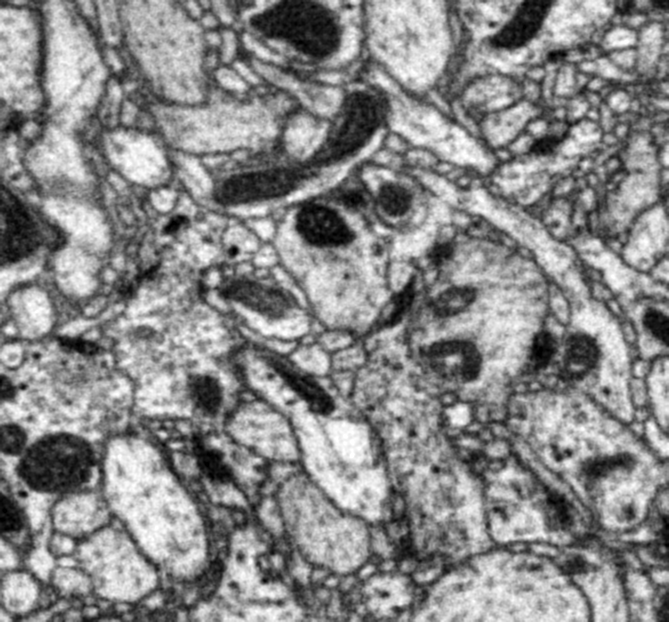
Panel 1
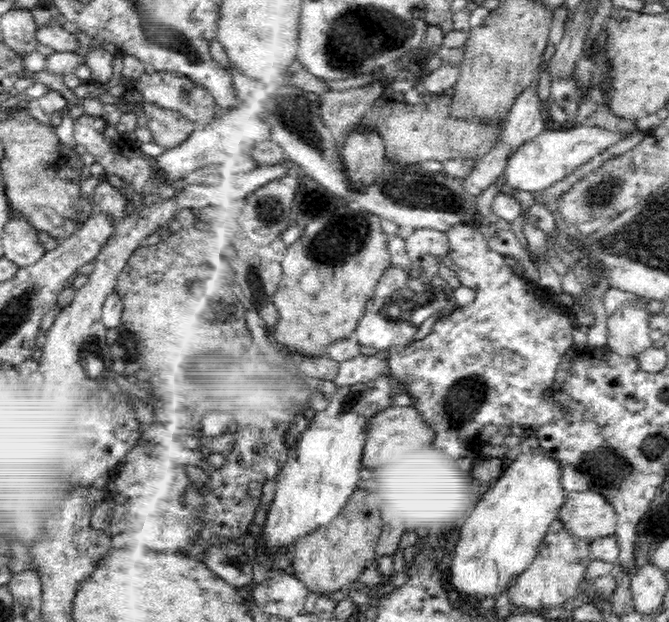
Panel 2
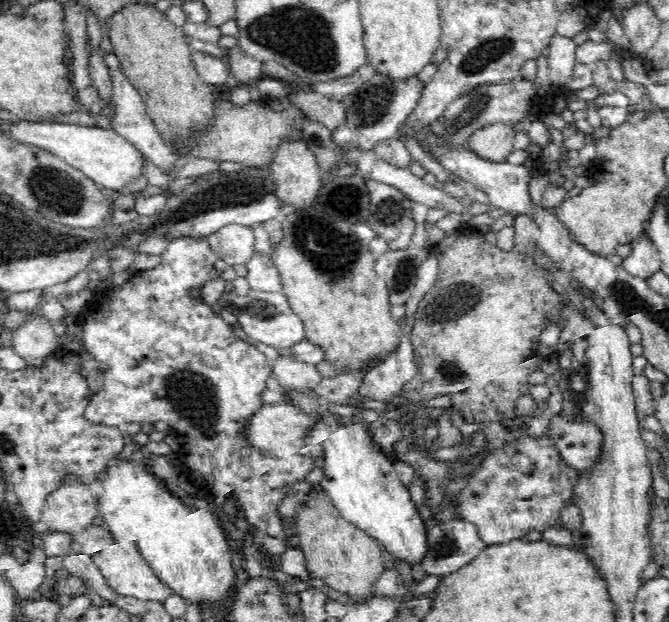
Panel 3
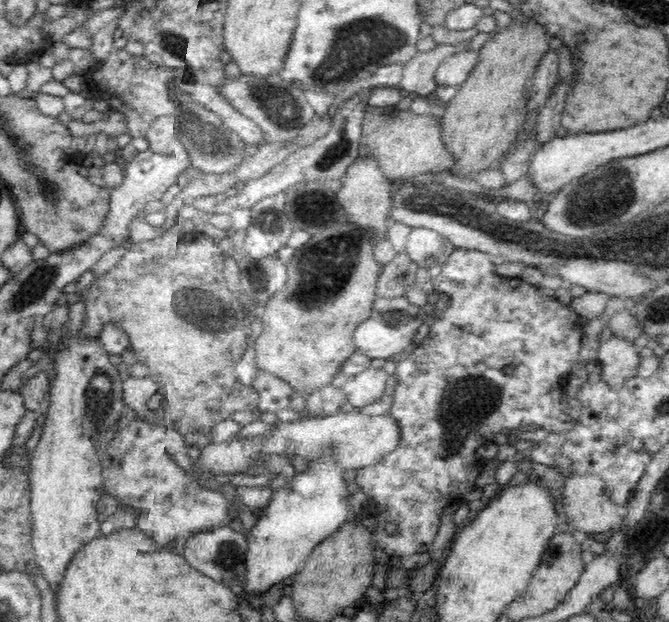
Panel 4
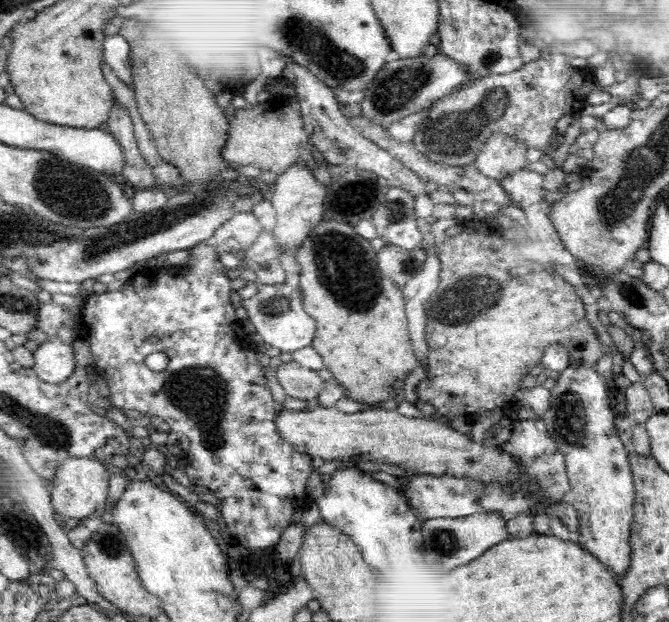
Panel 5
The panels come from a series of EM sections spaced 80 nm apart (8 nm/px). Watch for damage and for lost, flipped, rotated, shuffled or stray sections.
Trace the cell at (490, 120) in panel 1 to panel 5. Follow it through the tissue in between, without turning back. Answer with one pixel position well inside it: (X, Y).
(501, 157)

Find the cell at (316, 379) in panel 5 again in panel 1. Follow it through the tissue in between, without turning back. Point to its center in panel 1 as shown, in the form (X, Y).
(314, 359)

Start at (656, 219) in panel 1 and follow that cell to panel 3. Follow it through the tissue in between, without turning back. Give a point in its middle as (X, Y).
(645, 262)

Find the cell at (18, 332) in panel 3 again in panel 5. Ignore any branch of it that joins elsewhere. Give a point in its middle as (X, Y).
(54, 361)

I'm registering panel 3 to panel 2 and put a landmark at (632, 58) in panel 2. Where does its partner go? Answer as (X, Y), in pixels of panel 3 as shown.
(27, 56)

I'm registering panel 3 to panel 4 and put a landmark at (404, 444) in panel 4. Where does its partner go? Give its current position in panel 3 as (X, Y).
(255, 437)

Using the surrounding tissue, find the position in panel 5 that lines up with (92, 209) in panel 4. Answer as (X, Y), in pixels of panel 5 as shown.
(577, 219)

